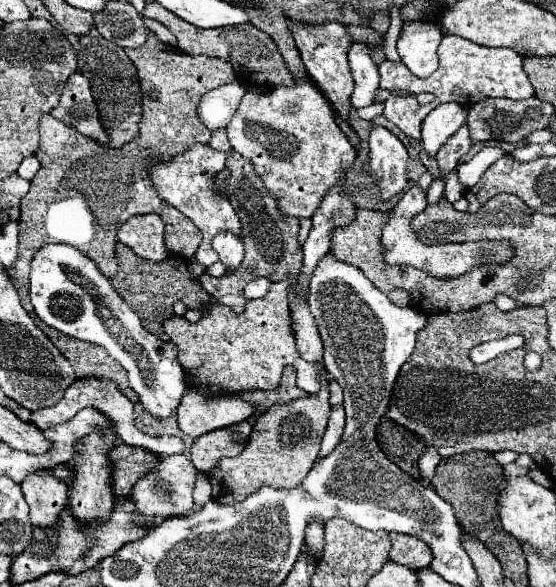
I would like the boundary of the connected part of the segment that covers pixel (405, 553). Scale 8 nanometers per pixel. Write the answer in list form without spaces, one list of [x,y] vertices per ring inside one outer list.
[[[390,532],[390,542],[392,542],[390,560],[396,564],[402,564],[410,570],[420,570],[432,562],[430,548],[414,536]]]

